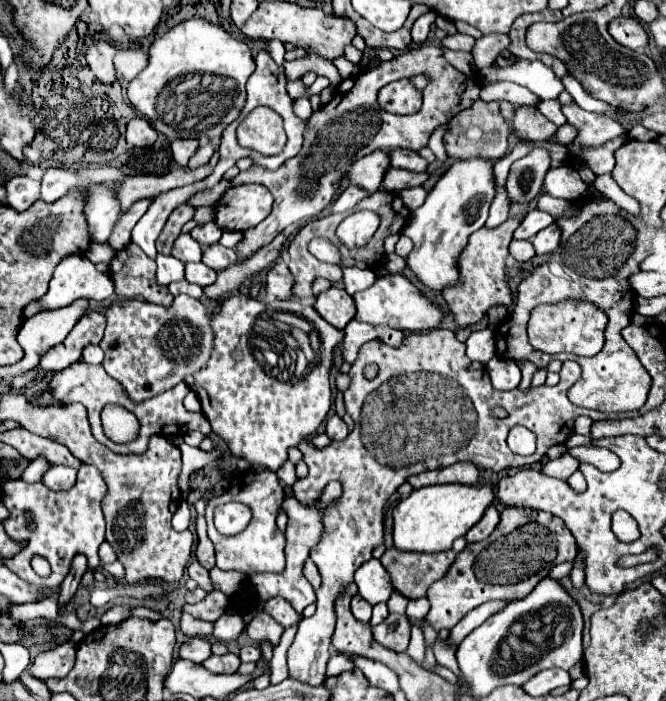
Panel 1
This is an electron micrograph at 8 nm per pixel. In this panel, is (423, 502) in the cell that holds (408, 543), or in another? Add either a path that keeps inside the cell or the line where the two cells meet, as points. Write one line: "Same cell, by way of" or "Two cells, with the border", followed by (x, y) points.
Same cell, by way of (423, 526)

